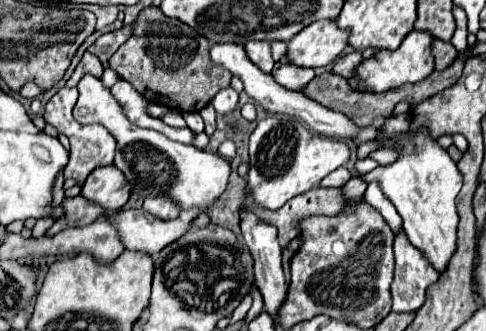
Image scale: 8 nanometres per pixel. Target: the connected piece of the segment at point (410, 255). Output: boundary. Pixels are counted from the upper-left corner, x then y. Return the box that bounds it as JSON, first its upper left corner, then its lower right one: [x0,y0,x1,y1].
[392,233,440,311]

